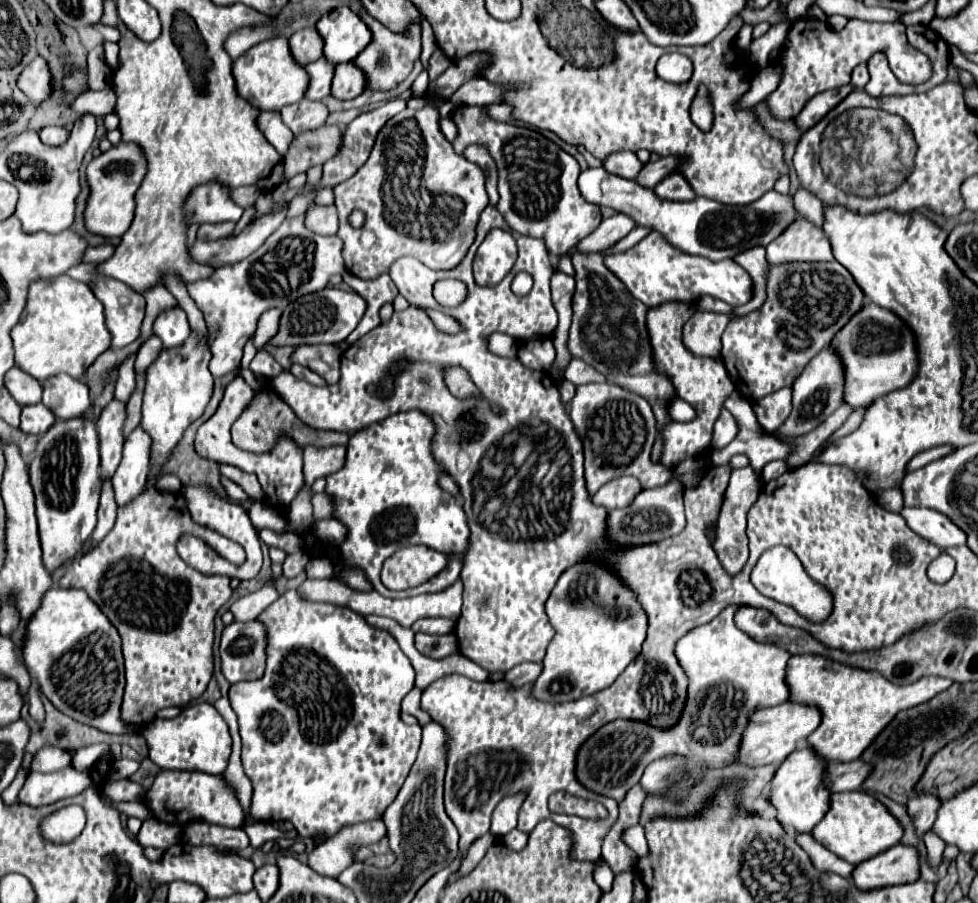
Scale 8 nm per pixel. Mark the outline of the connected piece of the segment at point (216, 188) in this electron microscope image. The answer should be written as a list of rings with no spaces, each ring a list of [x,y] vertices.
[[[209,183],[193,189],[185,203],[185,213],[189,213],[191,223],[237,223],[245,209],[229,199],[227,187],[221,187],[219,183]]]

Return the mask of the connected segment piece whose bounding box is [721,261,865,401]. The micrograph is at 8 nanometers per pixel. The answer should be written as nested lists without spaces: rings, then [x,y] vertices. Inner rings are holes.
[[[839,261],[769,265],[765,303],[757,311],[731,319],[721,337],[721,359],[735,389],[747,401],[757,401],[781,387],[793,385],[805,365],[833,341],[835,333],[863,305],[863,289],[855,285],[855,279]]]

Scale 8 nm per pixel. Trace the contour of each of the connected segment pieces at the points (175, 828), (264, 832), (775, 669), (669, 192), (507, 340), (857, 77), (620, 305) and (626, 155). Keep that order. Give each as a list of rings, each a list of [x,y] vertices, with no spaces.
[[[145,821],[139,833],[135,835],[135,839],[139,845],[143,843],[143,847],[159,847],[165,851],[177,843],[179,833],[181,833],[179,825],[161,823],[161,821]]]
[[[259,822],[253,825],[244,825],[249,839],[250,845],[254,848],[261,848],[267,841],[276,840],[278,838],[295,839],[298,836],[296,829],[284,833],[275,828],[271,823]]]
[[[733,605],[723,609],[719,613],[719,617],[715,617],[709,625],[701,625],[701,627],[689,631],[677,643],[675,655],[689,677],[689,699],[683,709],[681,721],[671,729],[655,729],[641,721],[619,719],[619,721],[607,723],[601,729],[597,729],[595,735],[589,737],[581,745],[579,755],[577,755],[577,767],[575,767],[575,775],[579,777],[579,781],[587,781],[587,785],[593,785],[593,789],[589,789],[589,791],[599,793],[597,787],[601,789],[601,785],[595,785],[595,783],[605,781],[601,793],[619,803],[624,799],[627,791],[639,783],[645,767],[651,761],[657,761],[659,757],[667,757],[667,755],[679,755],[679,757],[689,759],[689,765],[685,765],[681,769],[683,775],[691,773],[693,769],[723,769],[737,759],[739,743],[743,739],[743,729],[747,727],[751,713],[755,713],[757,709],[763,709],[763,707],[773,707],[773,705],[781,705],[781,703],[789,701],[791,693],[789,693],[789,685],[785,681],[785,667],[787,667],[787,661],[791,659],[791,655],[777,645],[757,643],[757,641],[749,639],[741,629],[737,629],[733,623]]]
[[[671,173],[659,185],[655,185],[655,193],[659,193],[659,197],[669,199],[669,201],[691,201],[691,199],[695,199],[691,185],[679,173]]]
[[[493,333],[489,337],[489,349],[495,353],[495,355],[501,355],[501,357],[509,357],[509,349],[517,349],[519,343],[509,337],[509,335],[499,335],[499,333]]]
[[[861,63],[851,77],[851,85],[855,85],[855,89],[863,89],[865,83],[869,81],[869,71],[867,71],[867,63]]]
[[[573,253],[571,257],[577,289],[573,295],[573,323],[569,327],[567,349],[573,359],[583,359],[593,369],[599,369],[607,381],[649,401],[655,411],[659,431],[651,459],[653,463],[659,463],[663,453],[663,425],[671,421],[667,407],[677,393],[671,381],[667,381],[667,375],[659,373],[655,369],[655,361],[651,361],[651,343],[647,341],[649,307],[627,293],[625,285],[605,267],[603,259],[603,253]]]
[[[615,151],[611,155],[607,155],[603,159],[603,167],[609,171],[609,173],[615,173],[619,177],[625,177],[625,179],[635,179],[637,173],[641,171],[643,163],[637,159],[635,153],[631,151]]]

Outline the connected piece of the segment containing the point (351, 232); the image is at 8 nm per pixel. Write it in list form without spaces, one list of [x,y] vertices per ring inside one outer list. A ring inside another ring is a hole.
[[[429,105],[421,111],[401,111],[399,115],[395,115],[393,119],[389,119],[385,123],[385,127],[379,131],[377,135],[377,141],[375,141],[375,147],[367,159],[367,163],[345,183],[337,185],[333,189],[335,193],[335,207],[339,211],[339,231],[337,231],[337,237],[343,241],[343,259],[345,259],[345,267],[349,273],[353,273],[355,277],[361,277],[361,279],[373,279],[373,277],[379,277],[383,273],[389,271],[391,263],[397,261],[399,257],[405,257],[405,255],[411,255],[419,261],[425,261],[427,267],[431,269],[453,269],[455,265],[459,265],[459,261],[465,257],[467,249],[471,247],[471,243],[475,241],[475,225],[477,225],[477,219],[481,215],[481,211],[487,207],[489,199],[487,199],[487,191],[485,191],[485,175],[481,171],[479,165],[467,161],[463,155],[457,155],[453,149],[451,149],[451,143],[445,139],[445,135],[441,133],[441,127],[439,127],[439,111]],[[405,129],[417,129],[421,139],[423,139],[423,151],[427,149],[427,155],[425,155],[425,165],[423,165],[423,175],[421,175],[421,187],[427,189],[427,197],[429,197],[429,203],[425,203],[427,199],[421,201],[423,209],[417,209],[413,211],[411,207],[407,209],[401,209],[401,207],[389,207],[385,205],[385,181],[387,181],[387,175],[385,175],[385,141],[389,135],[407,135]],[[353,209],[361,209],[365,211],[367,215],[367,221],[365,221],[365,227],[363,229],[371,229],[375,235],[377,235],[377,241],[371,249],[363,249],[361,247],[361,241],[359,241],[359,235],[363,229],[353,229],[347,221],[349,213]]]

